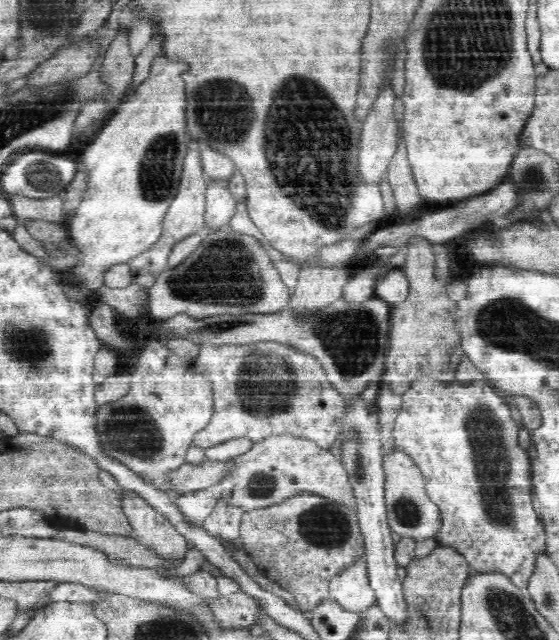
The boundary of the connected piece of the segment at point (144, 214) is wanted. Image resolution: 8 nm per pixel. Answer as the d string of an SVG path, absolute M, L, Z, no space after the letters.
M163 56L156 57L151 66L149 78L141 84L133 98L124 98L107 126L82 154L82 164L89 168L89 188L83 202L71 215L68 230L71 240L81 247L81 261L73 267L77 279L87 288L99 289L104 284L102 272L112 264L127 263L140 252L149 250L161 238L163 221L169 206L173 203L180 187L182 160L187 154L187 94L181 76L191 70L187 60L173 60Z

